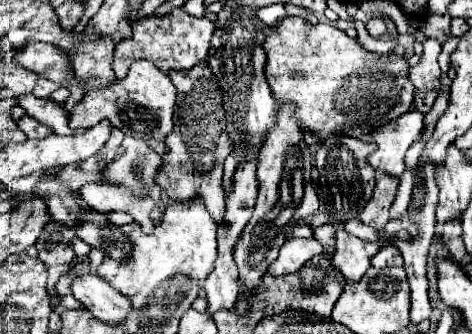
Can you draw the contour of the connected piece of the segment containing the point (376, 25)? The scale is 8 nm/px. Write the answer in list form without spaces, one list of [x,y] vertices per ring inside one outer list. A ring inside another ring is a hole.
[[[372,17],[368,23],[366,23],[366,31],[370,37],[380,37],[384,31],[386,31],[386,23],[382,17]]]

